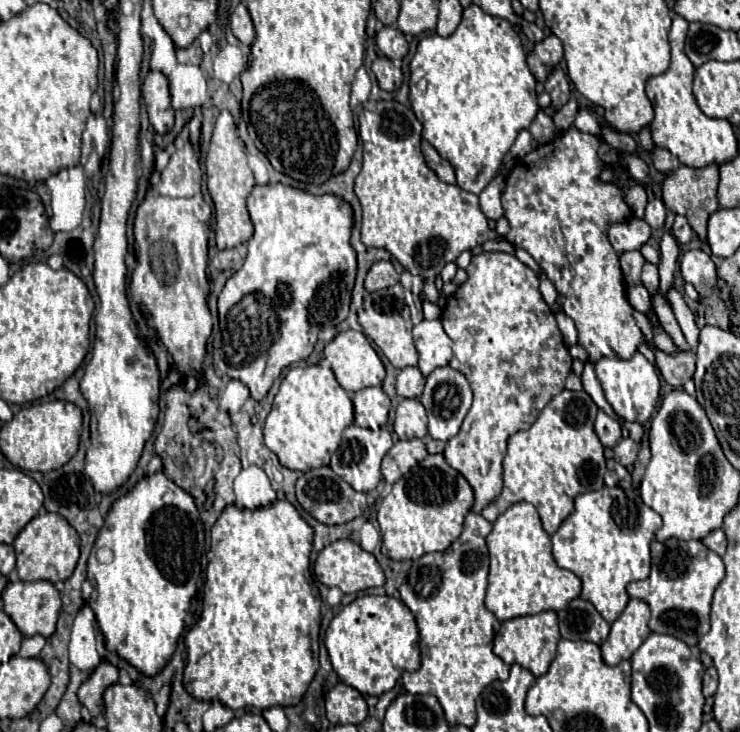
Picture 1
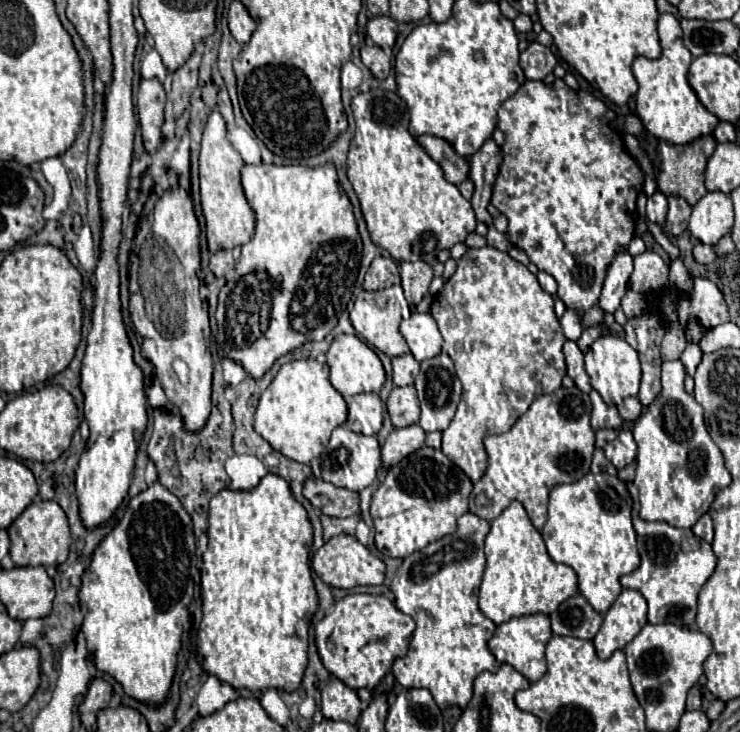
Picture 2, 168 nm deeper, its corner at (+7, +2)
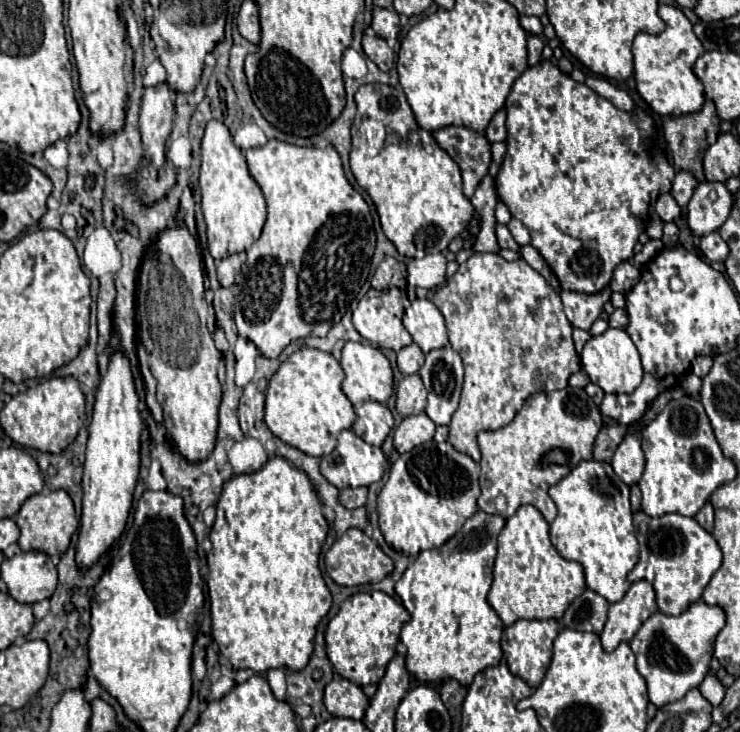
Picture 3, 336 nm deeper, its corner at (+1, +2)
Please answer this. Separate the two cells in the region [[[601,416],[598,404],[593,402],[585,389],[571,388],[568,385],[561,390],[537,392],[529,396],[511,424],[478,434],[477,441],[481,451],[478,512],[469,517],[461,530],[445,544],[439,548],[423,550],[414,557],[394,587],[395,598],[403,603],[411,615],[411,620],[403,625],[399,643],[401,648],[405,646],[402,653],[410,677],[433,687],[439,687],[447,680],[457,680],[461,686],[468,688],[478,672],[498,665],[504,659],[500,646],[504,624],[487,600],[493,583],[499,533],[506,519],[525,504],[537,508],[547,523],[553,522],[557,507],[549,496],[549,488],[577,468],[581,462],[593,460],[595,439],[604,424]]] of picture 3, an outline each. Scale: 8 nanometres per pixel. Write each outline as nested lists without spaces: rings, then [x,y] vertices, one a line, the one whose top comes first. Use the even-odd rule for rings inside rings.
[[[567,386],[552,392],[537,392],[527,398],[523,408],[511,424],[495,431],[478,434],[477,441],[481,451],[480,460],[480,496],[477,499],[478,511],[507,519],[513,516],[520,506],[529,504],[537,508],[547,523],[552,523],[557,507],[549,496],[549,488],[567,476],[572,469],[583,461],[593,460],[592,449],[595,439],[603,427],[603,418],[598,404],[593,402],[583,388]]]
[[[482,511],[475,512],[473,516],[469,517],[467,521],[465,521],[461,530],[456,532],[451,539],[445,542],[445,544],[439,546],[439,548],[423,550],[423,552],[420,552],[417,557],[414,557],[412,563],[405,570],[403,576],[401,576],[398,582],[396,582],[394,587],[396,592],[395,598],[397,598],[400,603],[403,603],[403,606],[411,615],[411,620],[403,625],[403,629],[400,632],[399,646],[401,646],[401,648],[405,646],[405,651],[402,650],[402,653],[404,655],[405,666],[409,671],[410,677],[415,678],[415,680],[419,680],[420,683],[427,683],[429,685],[433,685],[433,687],[439,687],[443,685],[444,682],[447,682],[447,680],[457,680],[461,686],[468,688],[478,672],[498,665],[504,659],[503,649],[500,646],[504,624],[501,618],[497,616],[495,610],[491,608],[491,605],[487,600],[487,596],[491,583],[493,583],[493,569],[497,555],[498,536],[499,533],[501,533],[501,529],[503,529],[505,522],[506,519],[501,518],[501,516],[494,516]]]

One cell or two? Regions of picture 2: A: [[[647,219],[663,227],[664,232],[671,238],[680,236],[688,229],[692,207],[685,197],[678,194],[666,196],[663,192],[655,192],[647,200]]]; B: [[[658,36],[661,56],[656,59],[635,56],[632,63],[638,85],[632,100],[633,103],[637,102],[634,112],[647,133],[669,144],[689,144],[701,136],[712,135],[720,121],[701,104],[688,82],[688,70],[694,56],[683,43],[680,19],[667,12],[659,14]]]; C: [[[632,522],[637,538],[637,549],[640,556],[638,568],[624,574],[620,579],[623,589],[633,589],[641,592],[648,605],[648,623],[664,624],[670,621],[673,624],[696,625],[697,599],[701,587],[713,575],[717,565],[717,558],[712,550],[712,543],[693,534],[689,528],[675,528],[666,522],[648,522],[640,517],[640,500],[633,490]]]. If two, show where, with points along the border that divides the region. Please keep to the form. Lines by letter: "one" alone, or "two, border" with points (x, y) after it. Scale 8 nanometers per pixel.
A: two, border (667, 196), (667, 212), (663, 227)
B: one
C: one

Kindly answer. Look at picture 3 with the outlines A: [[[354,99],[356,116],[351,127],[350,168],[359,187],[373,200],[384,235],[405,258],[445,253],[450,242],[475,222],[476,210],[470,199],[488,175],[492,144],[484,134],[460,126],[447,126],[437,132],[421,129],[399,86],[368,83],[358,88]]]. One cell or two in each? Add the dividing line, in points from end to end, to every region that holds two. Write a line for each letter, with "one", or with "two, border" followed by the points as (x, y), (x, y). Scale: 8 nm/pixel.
A: two, border (432, 132), (432, 137), (436, 143), (458, 166), (462, 190), (470, 198)

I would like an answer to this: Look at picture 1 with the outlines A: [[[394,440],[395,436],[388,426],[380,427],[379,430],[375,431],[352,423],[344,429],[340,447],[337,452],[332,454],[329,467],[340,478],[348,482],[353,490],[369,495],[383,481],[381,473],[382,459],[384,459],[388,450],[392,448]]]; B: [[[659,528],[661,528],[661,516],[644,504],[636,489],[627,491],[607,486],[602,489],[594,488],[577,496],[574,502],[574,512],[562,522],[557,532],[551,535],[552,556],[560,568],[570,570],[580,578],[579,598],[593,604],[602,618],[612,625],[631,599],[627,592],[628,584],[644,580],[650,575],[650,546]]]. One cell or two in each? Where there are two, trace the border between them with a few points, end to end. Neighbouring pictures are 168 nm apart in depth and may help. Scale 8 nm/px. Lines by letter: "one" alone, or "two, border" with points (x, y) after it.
A: one
B: one

